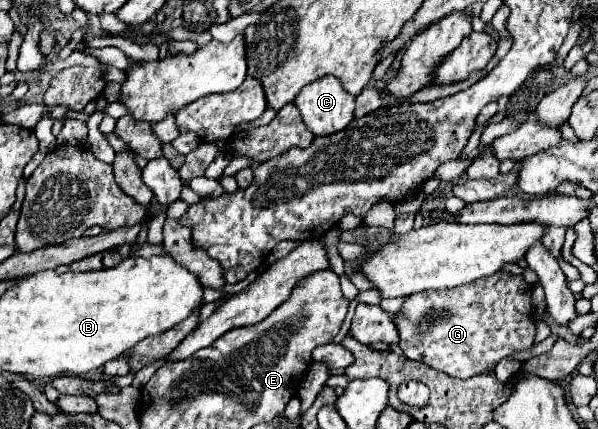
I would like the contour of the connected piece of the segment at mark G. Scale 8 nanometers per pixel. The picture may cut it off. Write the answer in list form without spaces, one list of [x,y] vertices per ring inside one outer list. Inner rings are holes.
[[[498,271],[490,277],[482,277],[474,283],[444,289],[444,291],[422,291],[408,297],[402,309],[396,313],[400,331],[400,347],[412,361],[422,361],[436,371],[444,371],[458,379],[470,379],[480,373],[494,371],[496,363],[514,351],[528,349],[534,343],[534,321],[532,321],[532,287],[520,275]]]

